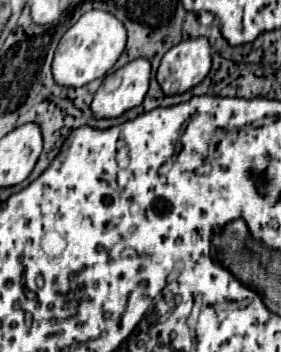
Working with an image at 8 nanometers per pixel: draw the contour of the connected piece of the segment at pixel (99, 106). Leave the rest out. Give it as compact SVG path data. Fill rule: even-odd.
M145 58L131 60L123 68L105 76L91 108L97 118L115 118L125 110L139 106L149 90L151 62Z

